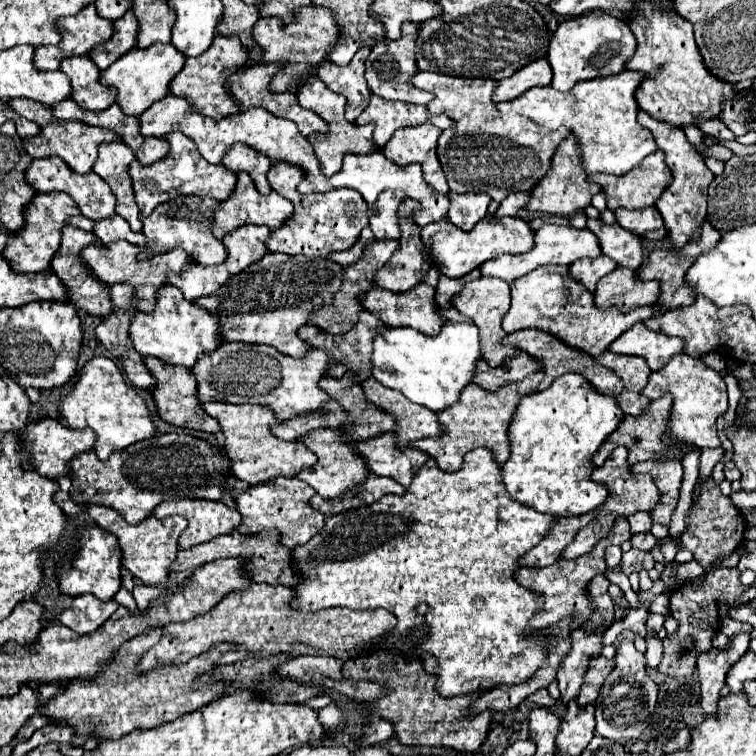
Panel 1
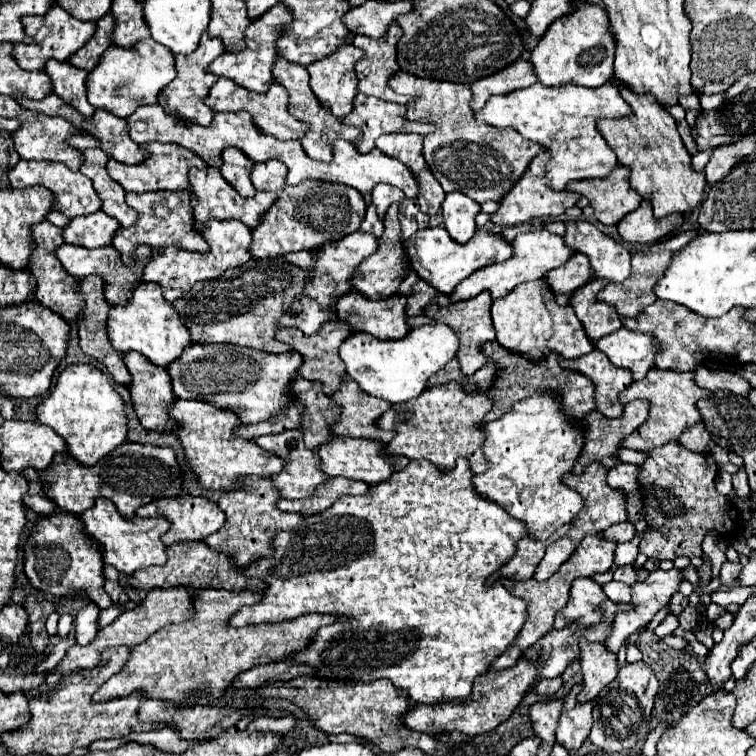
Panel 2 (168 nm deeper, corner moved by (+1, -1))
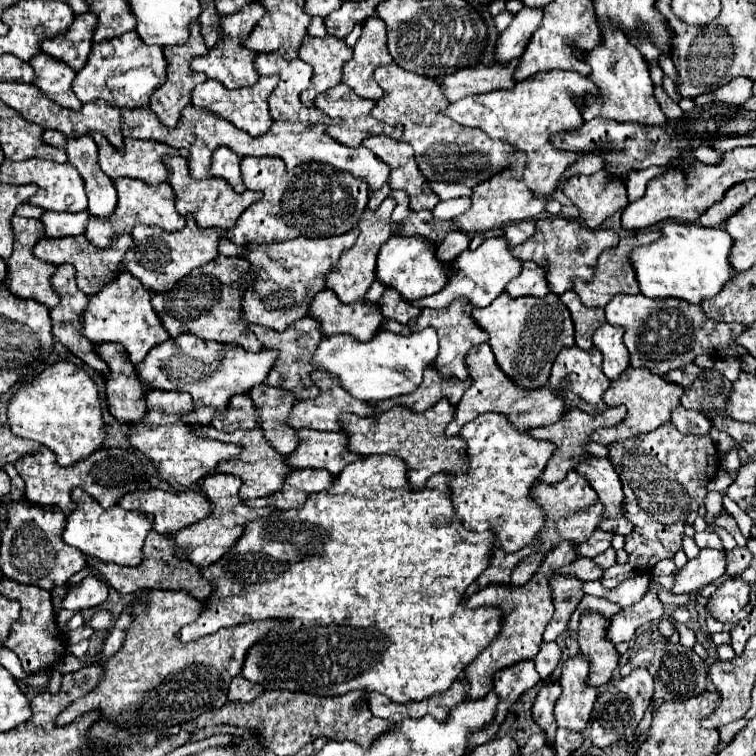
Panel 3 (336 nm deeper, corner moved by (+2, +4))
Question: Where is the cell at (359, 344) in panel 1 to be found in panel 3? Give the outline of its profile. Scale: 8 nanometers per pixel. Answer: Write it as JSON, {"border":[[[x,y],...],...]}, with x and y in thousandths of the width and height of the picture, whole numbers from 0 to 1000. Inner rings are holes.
{"border":[[[403,419],[398,425],[393,425],[393,430],[388,430],[388,435],[380,435],[374,440],[364,438],[364,435],[353,435],[348,430],[335,430],[335,440],[340,443],[340,448],[348,454],[351,462],[366,462],[369,464],[369,475],[366,483],[361,485],[361,493],[356,493],[353,499],[353,509],[364,509],[364,512],[377,512],[385,515],[390,520],[393,528],[417,528],[425,515],[414,509],[411,504],[411,493],[417,491],[414,483],[414,470],[419,464],[422,451],[427,448],[425,440],[425,427],[417,425],[414,419]]]}

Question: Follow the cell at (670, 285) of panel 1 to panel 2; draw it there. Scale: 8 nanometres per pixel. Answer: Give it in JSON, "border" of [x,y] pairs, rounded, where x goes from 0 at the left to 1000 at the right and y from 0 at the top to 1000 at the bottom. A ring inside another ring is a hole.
{"border":[[[921,304],[899,307],[899,310],[894,310],[894,312],[884,315],[884,317],[868,320],[868,323],[857,323],[857,325],[852,325],[849,331],[844,331],[841,336],[836,336],[836,344],[833,344],[836,360],[833,360],[833,365],[831,365],[823,376],[804,376],[799,384],[791,386],[791,397],[794,397],[794,399],[802,399],[802,402],[807,402],[807,405],[812,405],[815,413],[823,415],[823,418],[836,418],[836,421],[844,418],[849,407],[860,405],[860,402],[868,397],[868,392],[865,392],[865,373],[868,373],[868,370],[876,365],[876,360],[884,354],[886,341],[889,341],[902,325],[907,325],[921,310],[923,310]]]}

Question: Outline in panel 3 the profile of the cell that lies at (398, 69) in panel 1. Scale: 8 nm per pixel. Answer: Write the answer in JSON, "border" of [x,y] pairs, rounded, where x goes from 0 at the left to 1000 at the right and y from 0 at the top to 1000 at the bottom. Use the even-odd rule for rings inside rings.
{"border":[[[491,22],[480,33],[480,44],[467,62],[470,73],[456,83],[454,110],[462,112],[475,128],[499,134],[507,128],[493,97],[504,86],[515,86],[520,78],[512,67],[512,33],[501,22]]]}

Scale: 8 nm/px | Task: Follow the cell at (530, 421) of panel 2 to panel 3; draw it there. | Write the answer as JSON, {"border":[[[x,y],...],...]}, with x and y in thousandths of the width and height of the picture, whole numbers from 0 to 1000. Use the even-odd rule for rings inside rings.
{"border":[[[639,546],[636,552],[620,557],[620,562],[615,562],[607,575],[618,583],[618,604],[620,604],[618,612],[620,623],[604,626],[597,636],[599,665],[607,679],[607,687],[626,702],[642,702],[644,697],[652,700],[657,708],[657,721],[663,721],[673,731],[681,731],[694,721],[702,721],[724,692],[724,676],[705,660],[702,647],[737,591],[729,583],[708,581],[700,570],[681,567],[681,562],[676,562],[673,552],[665,546]]]}

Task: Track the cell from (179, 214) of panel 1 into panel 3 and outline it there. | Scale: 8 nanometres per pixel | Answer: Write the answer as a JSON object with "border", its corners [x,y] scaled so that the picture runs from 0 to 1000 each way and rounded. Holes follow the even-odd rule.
{"border":[[[163,237],[152,239],[152,250],[157,258],[155,266],[155,276],[149,282],[149,287],[123,287],[123,292],[118,292],[118,303],[112,308],[112,313],[128,324],[128,327],[147,327],[147,319],[152,311],[171,311],[176,306],[176,300],[181,295],[187,298],[197,298],[197,300],[213,300],[216,306],[231,308],[239,306],[245,300],[245,290],[234,282],[231,276],[231,253],[226,250],[224,242],[218,245],[192,245],[189,239],[179,239],[179,237]]]}

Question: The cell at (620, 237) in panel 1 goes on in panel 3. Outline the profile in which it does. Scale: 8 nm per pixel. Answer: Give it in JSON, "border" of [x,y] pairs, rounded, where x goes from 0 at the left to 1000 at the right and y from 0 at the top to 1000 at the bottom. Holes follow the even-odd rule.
{"border":[[[721,287],[713,290],[713,300],[702,316],[689,321],[687,327],[679,329],[684,340],[705,343],[713,351],[726,351],[726,382],[734,390],[742,390],[745,385],[753,385],[758,380],[761,369],[769,372],[782,372],[787,366],[787,351],[792,337],[800,329],[811,329],[816,324],[819,313],[808,303],[776,303],[766,292],[747,290],[747,287]]]}

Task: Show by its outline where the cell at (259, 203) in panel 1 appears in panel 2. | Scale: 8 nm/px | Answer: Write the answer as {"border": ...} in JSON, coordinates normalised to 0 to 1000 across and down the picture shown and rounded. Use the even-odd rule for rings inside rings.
{"border":[[[251,222],[249,228],[249,241],[251,241],[251,262],[254,262],[254,278],[257,278],[257,294],[259,302],[267,302],[267,296],[275,288],[286,288],[286,291],[317,291],[323,294],[328,302],[341,299],[344,286],[362,270],[365,257],[362,254],[341,254],[336,262],[320,262],[315,259],[315,254],[294,235],[288,222]]]}

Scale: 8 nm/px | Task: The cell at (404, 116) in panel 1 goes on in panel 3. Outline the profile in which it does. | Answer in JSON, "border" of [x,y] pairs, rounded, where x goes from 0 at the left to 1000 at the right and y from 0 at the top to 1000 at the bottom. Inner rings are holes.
{"border":[[[446,112],[440,118],[435,118],[435,123],[427,123],[422,131],[419,131],[419,144],[425,144],[430,152],[446,157],[443,165],[433,168],[433,176],[451,187],[454,192],[462,192],[462,194],[475,194],[485,181],[491,179],[515,179],[520,184],[530,184],[533,179],[533,168],[530,165],[512,165],[507,160],[499,160],[491,155],[491,144],[496,142],[496,136],[491,131],[478,131],[475,126],[467,123],[467,118],[462,118],[459,112]]]}

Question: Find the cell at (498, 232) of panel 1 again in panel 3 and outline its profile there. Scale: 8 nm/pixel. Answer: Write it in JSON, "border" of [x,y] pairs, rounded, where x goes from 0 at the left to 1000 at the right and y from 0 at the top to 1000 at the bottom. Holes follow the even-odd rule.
{"border":[[[520,311],[509,324],[504,324],[504,335],[499,343],[499,369],[509,380],[525,382],[538,398],[549,398],[578,388],[591,377],[594,366],[599,364],[602,364],[602,356],[597,353],[597,348],[578,343],[578,324],[567,321],[557,311],[549,311],[549,313]]]}

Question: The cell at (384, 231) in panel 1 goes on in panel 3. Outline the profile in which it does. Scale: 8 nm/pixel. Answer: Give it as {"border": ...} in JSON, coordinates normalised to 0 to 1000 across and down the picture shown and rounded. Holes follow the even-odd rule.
{"border":[[[517,251],[516,258],[525,271],[532,270],[532,282],[517,284],[517,308],[520,311],[557,311],[567,319],[575,319],[573,306],[573,282],[570,279],[546,279],[541,275],[540,257],[533,251]]]}

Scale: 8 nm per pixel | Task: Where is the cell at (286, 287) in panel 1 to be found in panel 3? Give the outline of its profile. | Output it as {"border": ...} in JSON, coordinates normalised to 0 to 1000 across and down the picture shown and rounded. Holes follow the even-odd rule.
{"border":[[[295,340],[287,345],[269,351],[266,356],[255,356],[250,366],[234,372],[224,388],[202,390],[202,406],[213,414],[213,425],[226,446],[237,446],[242,440],[255,440],[266,448],[279,448],[290,454],[308,454],[327,464],[345,464],[348,456],[340,451],[329,430],[321,425],[321,390],[329,377],[337,374],[337,364],[332,361],[332,351],[319,340]]]}

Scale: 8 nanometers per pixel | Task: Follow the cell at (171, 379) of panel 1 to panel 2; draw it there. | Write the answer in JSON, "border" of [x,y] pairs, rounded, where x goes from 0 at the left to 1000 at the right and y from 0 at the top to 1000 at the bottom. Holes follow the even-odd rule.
{"border":[[[167,466],[161,468],[161,476],[167,479],[167,487],[172,489],[172,497],[175,497],[175,505],[169,511],[172,516],[172,526],[175,526],[175,537],[177,537],[177,545],[185,556],[185,561],[193,566],[193,569],[206,569],[206,571],[228,571],[233,566],[233,558],[222,553],[222,540],[225,540],[225,532],[230,532],[230,521],[228,521],[228,511],[225,511],[225,497],[217,487],[209,487],[209,484],[201,484],[198,479],[193,479],[193,474],[188,474],[188,468],[183,466]]]}

